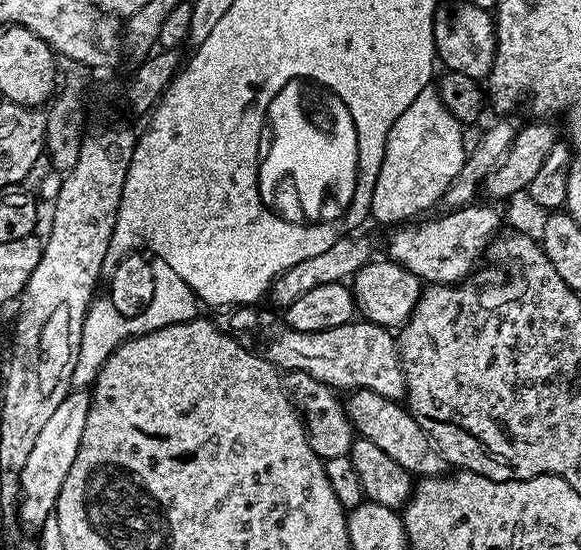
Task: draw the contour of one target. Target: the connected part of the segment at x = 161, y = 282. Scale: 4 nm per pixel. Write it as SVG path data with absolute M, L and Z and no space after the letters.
M152 258L150 260L153 274L153 298L149 306L133 317L125 317L117 313L108 296L98 296L87 310L81 333L81 345L75 358L75 368L71 374L71 382L76 388L83 389L98 375L101 365L107 360L124 341L147 335L157 329L169 325L188 323L198 316L199 302L185 281L165 261Z

